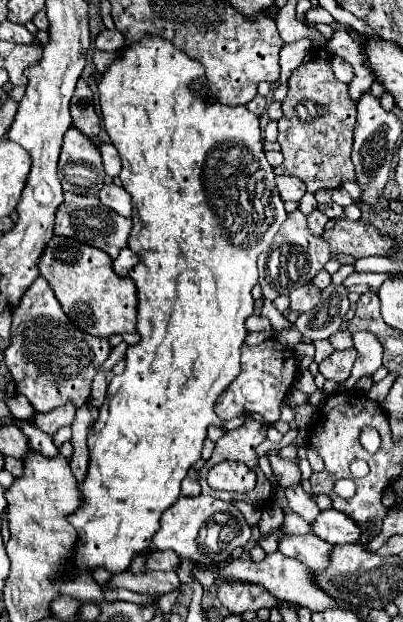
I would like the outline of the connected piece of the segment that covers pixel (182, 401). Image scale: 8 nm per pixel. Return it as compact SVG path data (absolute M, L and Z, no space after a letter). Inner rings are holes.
M145 36L143 40L131 44L127 50L123 50L115 64L103 74L101 84L99 84L99 104L105 120L105 130L117 148L123 170L121 170L121 182L123 188L131 194L133 198L133 228L129 234L129 248L139 256L139 264L131 268L129 276L133 278L137 286L137 298L139 298L139 308L137 308L137 332L141 336L139 344L129 346L125 354L125 372L123 376L115 376L107 388L107 398L105 404L99 408L99 420L93 424L89 430L89 452L91 452L91 462L89 462L89 472L85 482L81 484L81 498L83 504L75 514L69 516L69 522L77 528L79 542L75 548L73 562L79 568L105 568L113 574L119 574L127 570L131 564L133 556L145 548L149 548L153 534L159 528L159 518L161 514L175 504L179 498L179 488L181 480L187 476L187 470L193 466L195 460L201 458L203 442L207 438L207 428L211 424L223 426L225 422L215 414L215 400L219 394L239 376L239 356L241 356L241 344L247 336L245 330L245 320L253 314L255 300L251 296L253 286L257 284L257 256L265 252L275 238L275 232L279 232L281 224L287 218L283 200L279 196L279 190L275 186L275 174L271 164L265 158L263 146L261 146L261 128L259 128L259 118L247 110L247 106L227 106L227 104L213 104L205 106L205 102L199 98L197 92L191 90L191 84L203 76L203 66L189 56L185 56L181 50L177 50L173 44L169 44L163 38L157 36Z

